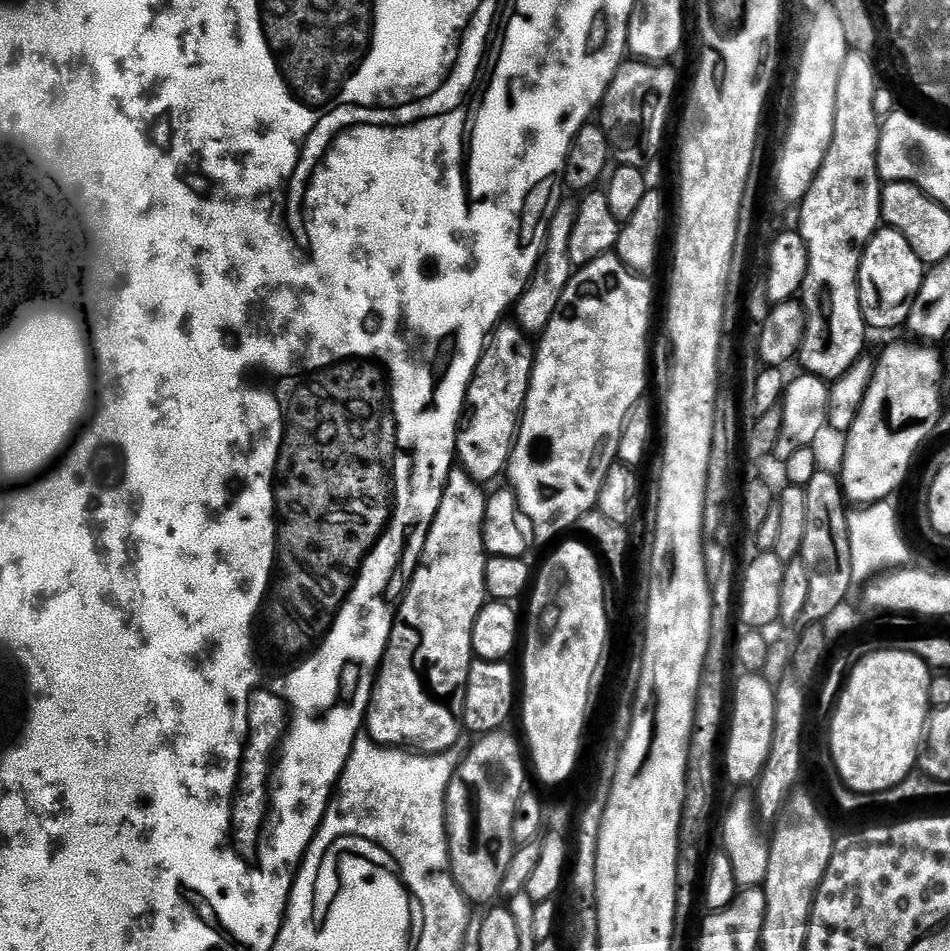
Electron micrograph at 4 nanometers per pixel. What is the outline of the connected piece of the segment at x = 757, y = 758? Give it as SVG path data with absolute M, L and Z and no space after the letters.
M764 674L742 676L744 677L737 684L735 681L734 691L730 696L730 727L726 732L724 756L722 752L722 772L723 775L724 772L728 775L728 780L732 784L752 786L760 780L775 740L777 689Z

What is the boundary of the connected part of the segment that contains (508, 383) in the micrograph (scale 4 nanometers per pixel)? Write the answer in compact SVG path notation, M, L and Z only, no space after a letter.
M504 322L492 333L482 358L476 367L476 373L468 387L466 401L466 419L456 437L458 460L477 481L492 480L508 467L512 456L512 445L516 442L516 434L520 431L520 418L524 414L524 403L528 397L528 387L532 381L532 367L536 364L536 348L530 341L529 333L516 322Z

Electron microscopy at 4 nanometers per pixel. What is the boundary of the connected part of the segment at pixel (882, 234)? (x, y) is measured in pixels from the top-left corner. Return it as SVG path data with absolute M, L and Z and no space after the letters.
M881 227L864 251L860 267L860 305L865 325L872 328L896 328L907 321L912 300L924 284L926 264L917 252L917 246L898 229Z

